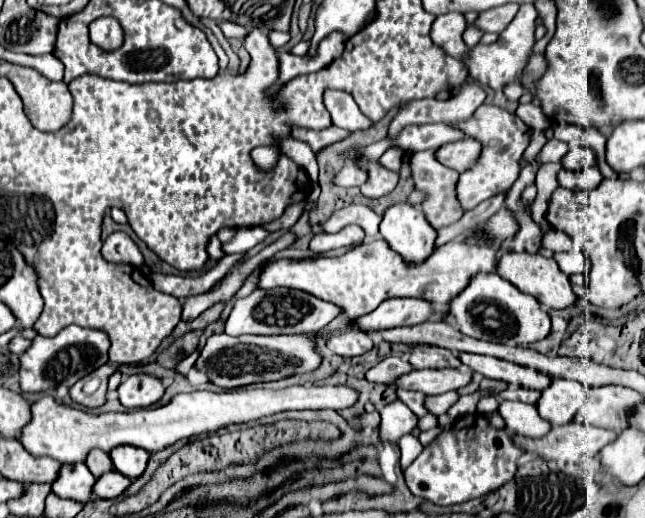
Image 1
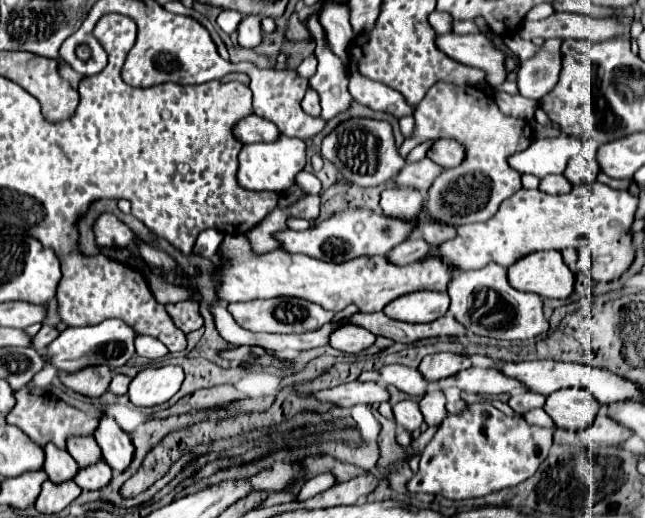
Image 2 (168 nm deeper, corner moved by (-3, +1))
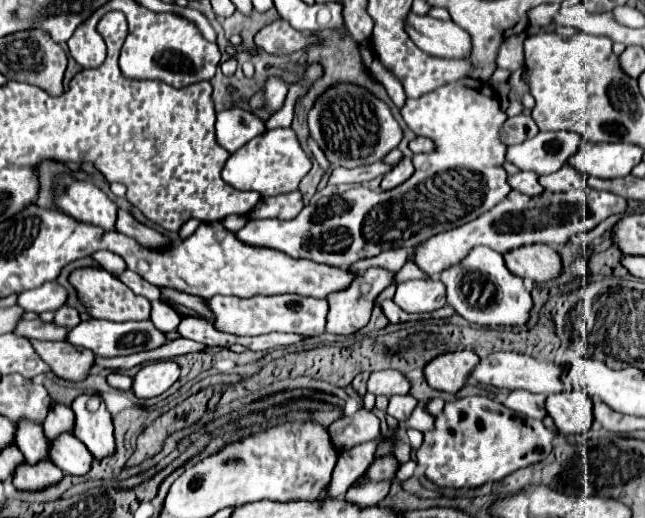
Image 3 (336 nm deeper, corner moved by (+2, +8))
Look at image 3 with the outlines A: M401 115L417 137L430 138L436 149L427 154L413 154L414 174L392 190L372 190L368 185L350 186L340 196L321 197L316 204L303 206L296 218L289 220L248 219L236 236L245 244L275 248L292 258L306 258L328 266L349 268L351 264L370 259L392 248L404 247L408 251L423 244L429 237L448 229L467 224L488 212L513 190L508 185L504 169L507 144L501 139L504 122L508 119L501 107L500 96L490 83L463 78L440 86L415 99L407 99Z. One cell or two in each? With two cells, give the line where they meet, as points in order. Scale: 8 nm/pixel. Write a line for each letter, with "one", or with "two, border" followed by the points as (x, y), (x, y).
A: one

